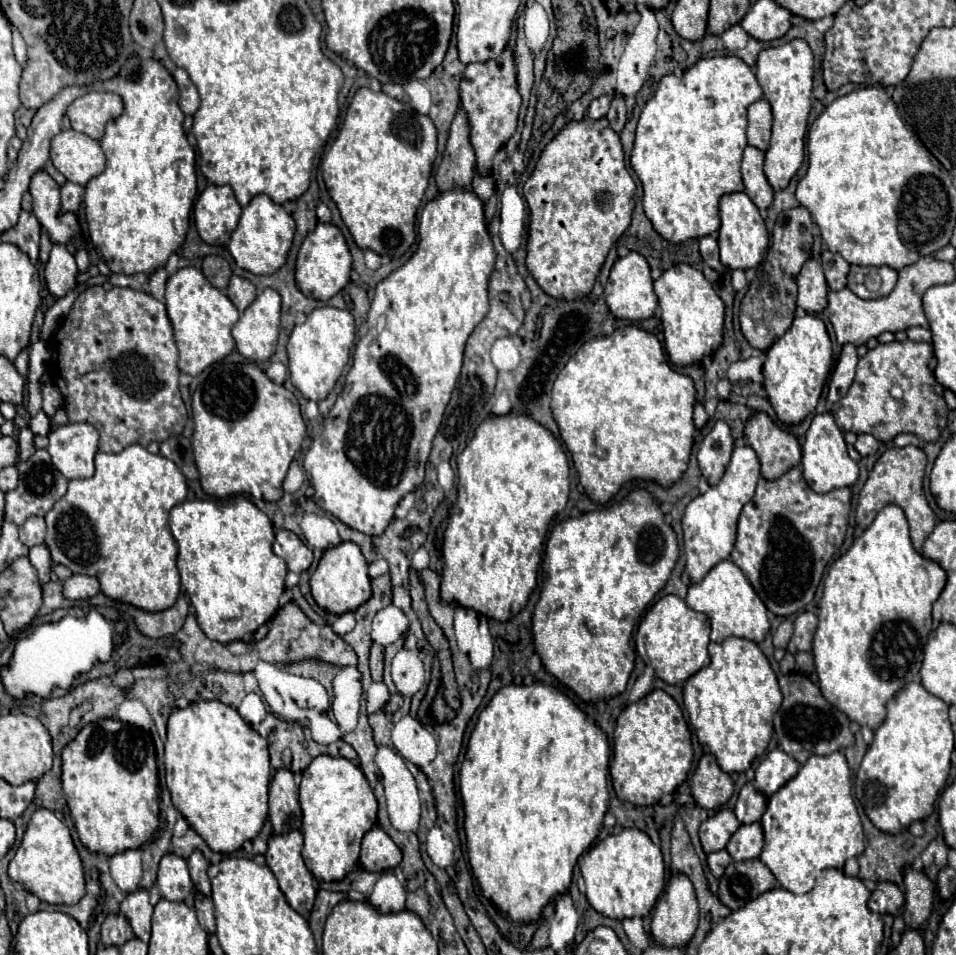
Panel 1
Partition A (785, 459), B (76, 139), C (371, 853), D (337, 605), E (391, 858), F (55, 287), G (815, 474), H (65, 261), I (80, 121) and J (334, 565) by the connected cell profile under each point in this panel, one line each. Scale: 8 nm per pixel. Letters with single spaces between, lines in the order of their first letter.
A
B
C E
D J
F H
G
I

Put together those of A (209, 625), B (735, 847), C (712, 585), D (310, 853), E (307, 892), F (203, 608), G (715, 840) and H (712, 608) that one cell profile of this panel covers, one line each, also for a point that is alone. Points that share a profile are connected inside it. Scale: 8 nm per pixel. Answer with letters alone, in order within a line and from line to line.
A F
B
C H
D
E
G

